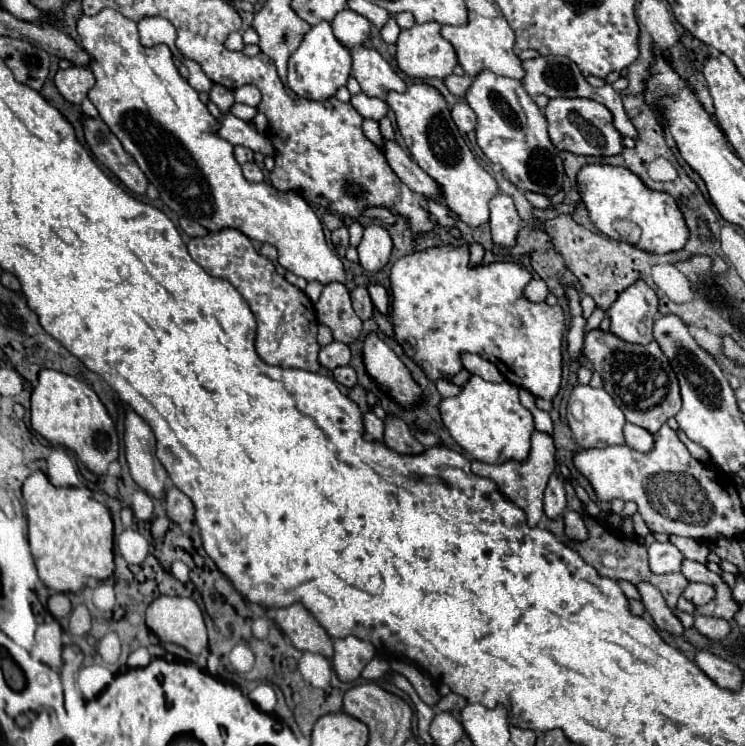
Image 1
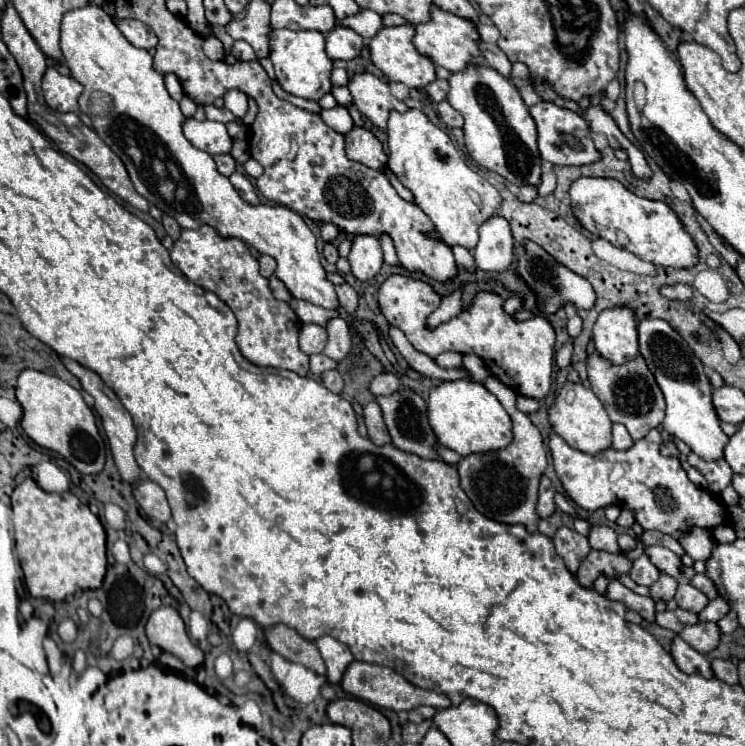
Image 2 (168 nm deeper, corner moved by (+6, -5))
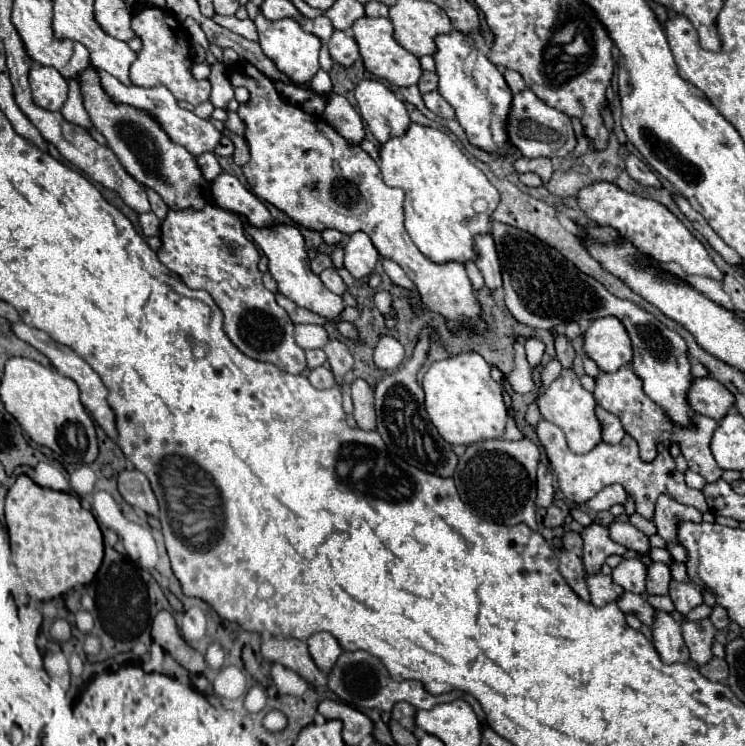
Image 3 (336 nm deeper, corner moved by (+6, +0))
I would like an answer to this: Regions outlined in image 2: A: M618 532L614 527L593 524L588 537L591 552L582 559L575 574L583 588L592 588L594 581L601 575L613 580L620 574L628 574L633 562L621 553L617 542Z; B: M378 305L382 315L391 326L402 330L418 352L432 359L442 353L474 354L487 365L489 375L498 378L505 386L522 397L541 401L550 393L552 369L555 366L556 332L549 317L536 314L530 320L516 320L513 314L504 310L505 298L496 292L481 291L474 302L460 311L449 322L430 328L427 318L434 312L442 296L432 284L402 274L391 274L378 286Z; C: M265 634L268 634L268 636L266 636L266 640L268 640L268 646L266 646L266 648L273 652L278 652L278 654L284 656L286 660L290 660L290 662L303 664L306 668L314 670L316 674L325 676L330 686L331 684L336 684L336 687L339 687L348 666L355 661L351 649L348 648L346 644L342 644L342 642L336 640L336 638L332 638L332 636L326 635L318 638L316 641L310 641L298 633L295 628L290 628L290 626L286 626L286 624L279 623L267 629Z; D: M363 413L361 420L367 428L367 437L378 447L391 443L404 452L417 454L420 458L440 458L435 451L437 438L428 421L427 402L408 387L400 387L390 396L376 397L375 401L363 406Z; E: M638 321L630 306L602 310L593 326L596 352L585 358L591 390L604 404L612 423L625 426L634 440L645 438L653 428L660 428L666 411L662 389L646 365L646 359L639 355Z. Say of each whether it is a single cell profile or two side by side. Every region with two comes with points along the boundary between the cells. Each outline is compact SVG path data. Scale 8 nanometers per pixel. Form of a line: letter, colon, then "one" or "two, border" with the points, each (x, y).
A: two, border (591, 549), (602, 549), (620, 553)
B: one
C: two, border (315, 641), (325, 665), (325, 675)
D: two, border (375, 400), (381, 409), (383, 421), (391, 437), (391, 443)
E: two, border (596, 352), (614, 363), (622, 363), (639, 355)

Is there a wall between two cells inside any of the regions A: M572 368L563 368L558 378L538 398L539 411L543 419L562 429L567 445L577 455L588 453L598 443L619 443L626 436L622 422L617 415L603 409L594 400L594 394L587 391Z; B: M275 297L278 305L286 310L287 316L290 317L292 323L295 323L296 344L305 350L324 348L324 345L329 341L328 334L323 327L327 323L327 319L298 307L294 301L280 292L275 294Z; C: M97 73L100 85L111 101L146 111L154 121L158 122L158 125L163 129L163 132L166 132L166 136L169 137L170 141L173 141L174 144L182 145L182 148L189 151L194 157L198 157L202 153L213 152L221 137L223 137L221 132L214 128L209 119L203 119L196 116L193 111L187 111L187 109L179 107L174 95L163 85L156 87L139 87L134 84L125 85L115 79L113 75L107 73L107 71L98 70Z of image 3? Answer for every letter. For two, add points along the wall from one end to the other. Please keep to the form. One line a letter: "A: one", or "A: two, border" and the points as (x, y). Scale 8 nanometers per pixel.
A: two, border (596, 403), (594, 413), (600, 426), (602, 441)
B: two, border (295, 326), (299, 323), (320, 324), (322, 326)
C: one

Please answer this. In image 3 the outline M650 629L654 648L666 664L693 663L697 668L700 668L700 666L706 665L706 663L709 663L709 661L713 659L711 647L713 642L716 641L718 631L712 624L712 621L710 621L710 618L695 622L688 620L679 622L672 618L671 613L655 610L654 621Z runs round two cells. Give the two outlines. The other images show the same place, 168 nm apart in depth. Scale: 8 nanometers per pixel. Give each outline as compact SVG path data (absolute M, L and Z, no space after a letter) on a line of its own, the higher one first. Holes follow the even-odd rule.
M655 610L650 629L654 648L664 663L692 663L682 638L681 622L675 621L671 613Z
M710 618L701 621L681 621L682 638L689 652L690 661L700 668L713 659L711 647L716 641L717 629Z

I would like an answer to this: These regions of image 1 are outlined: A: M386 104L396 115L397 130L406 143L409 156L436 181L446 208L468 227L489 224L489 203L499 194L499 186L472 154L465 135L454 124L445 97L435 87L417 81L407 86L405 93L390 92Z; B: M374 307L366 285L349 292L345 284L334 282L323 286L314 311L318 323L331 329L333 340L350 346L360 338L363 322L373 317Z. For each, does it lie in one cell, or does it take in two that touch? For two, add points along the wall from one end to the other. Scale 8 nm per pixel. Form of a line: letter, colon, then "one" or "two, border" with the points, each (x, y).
A: one
B: two, border (350, 292), (351, 307), (363, 321)

